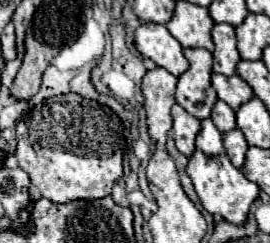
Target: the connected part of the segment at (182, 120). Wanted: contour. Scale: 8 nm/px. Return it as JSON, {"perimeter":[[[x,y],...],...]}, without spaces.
{"perimeter":[[[179,104],[173,106],[171,114],[173,114],[173,138],[177,150],[185,156],[191,156],[195,152],[195,138],[201,130],[201,120],[189,116],[189,112],[185,112],[185,108],[181,108]]]}

